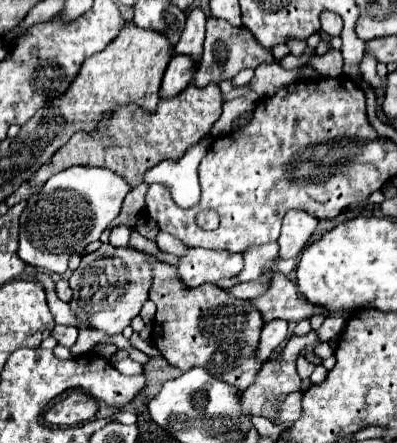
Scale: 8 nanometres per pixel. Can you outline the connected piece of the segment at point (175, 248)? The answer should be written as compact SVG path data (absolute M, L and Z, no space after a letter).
M160 232L158 236L156 236L156 244L158 244L158 248L160 248L160 252L166 252L166 254L182 254L182 252L186 252L186 246L180 242L180 240L176 240L174 236L170 236L170 234L164 234L164 232Z

